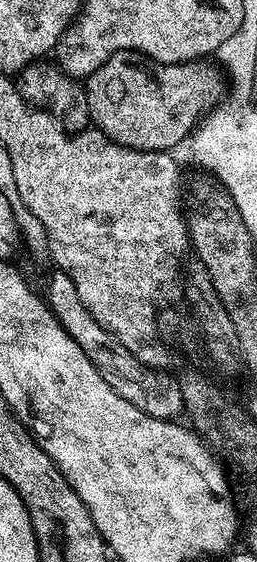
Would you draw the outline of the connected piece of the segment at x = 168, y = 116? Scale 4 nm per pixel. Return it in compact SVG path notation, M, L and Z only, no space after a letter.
M115 53L105 63L101 63L101 67L97 67L97 71L93 71L90 77L86 78L85 88L87 91L87 98L89 99L89 111L91 112L91 120L94 128L97 128L110 139L116 141L118 145L124 145L130 149L150 149L152 151L171 151L174 150L174 145L179 145L188 140L194 134L197 126L200 124L201 118L211 112L220 104L219 101L223 97L223 92L229 89L229 85L223 82L225 73L218 64L210 65L212 62L207 59L200 59L197 61L182 61L181 63L173 63L172 65L160 65L146 57L141 53Z

